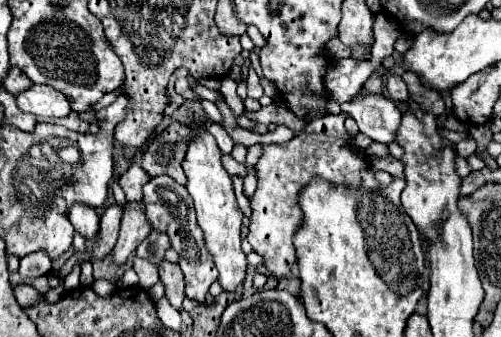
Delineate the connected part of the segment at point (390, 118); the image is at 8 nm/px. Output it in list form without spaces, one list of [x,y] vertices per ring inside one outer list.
[[[361,97],[353,103],[341,105],[341,111],[351,113],[351,117],[359,125],[359,131],[369,139],[381,143],[393,143],[397,139],[401,111],[387,97]]]

